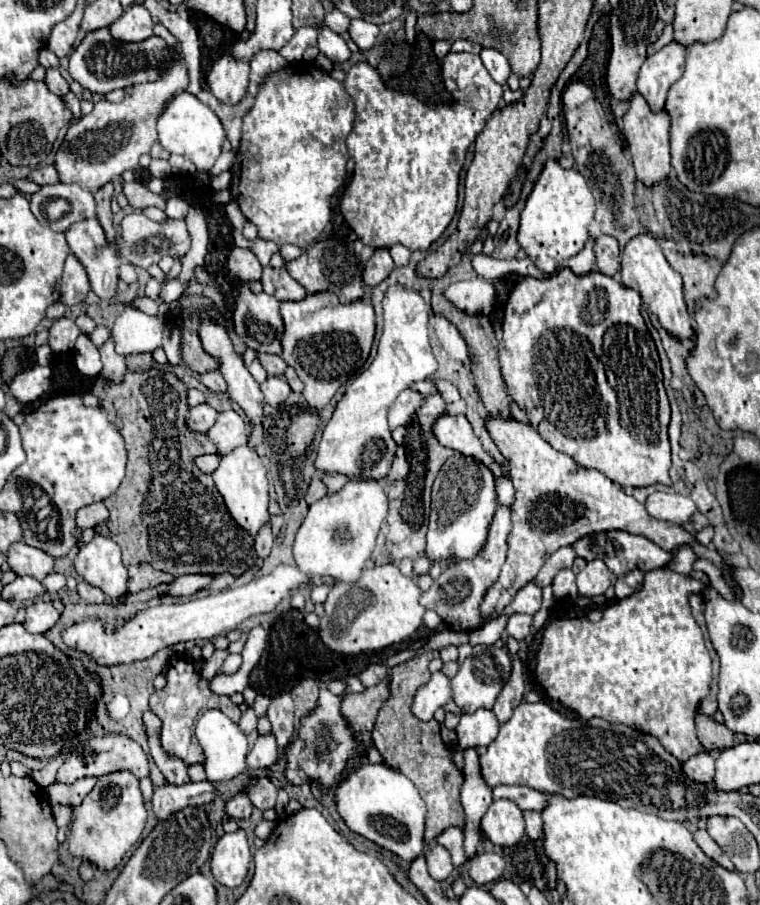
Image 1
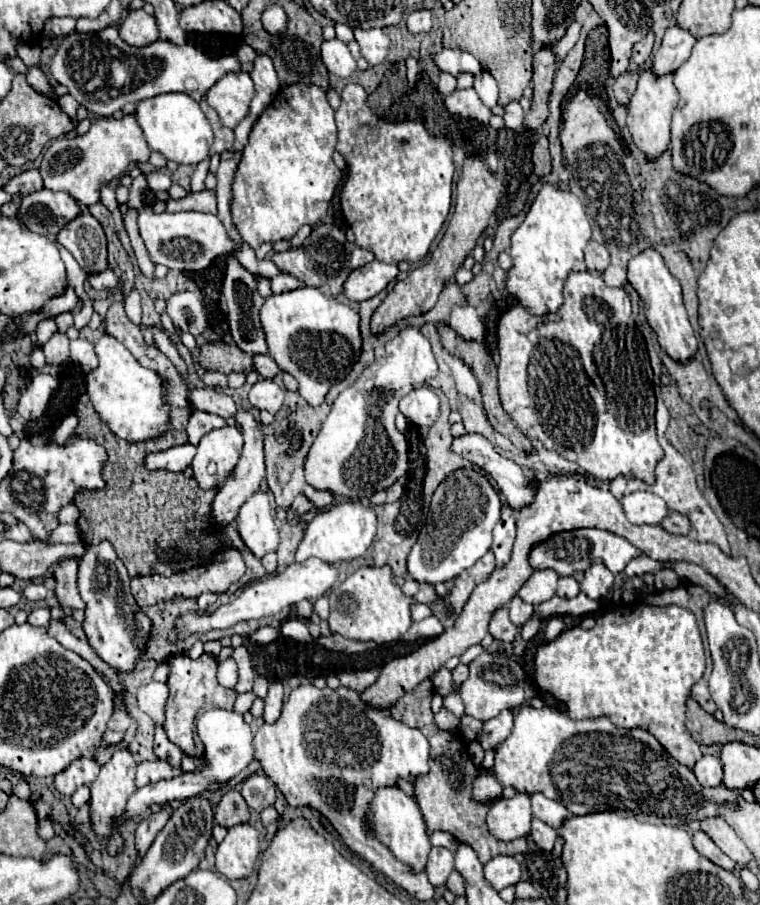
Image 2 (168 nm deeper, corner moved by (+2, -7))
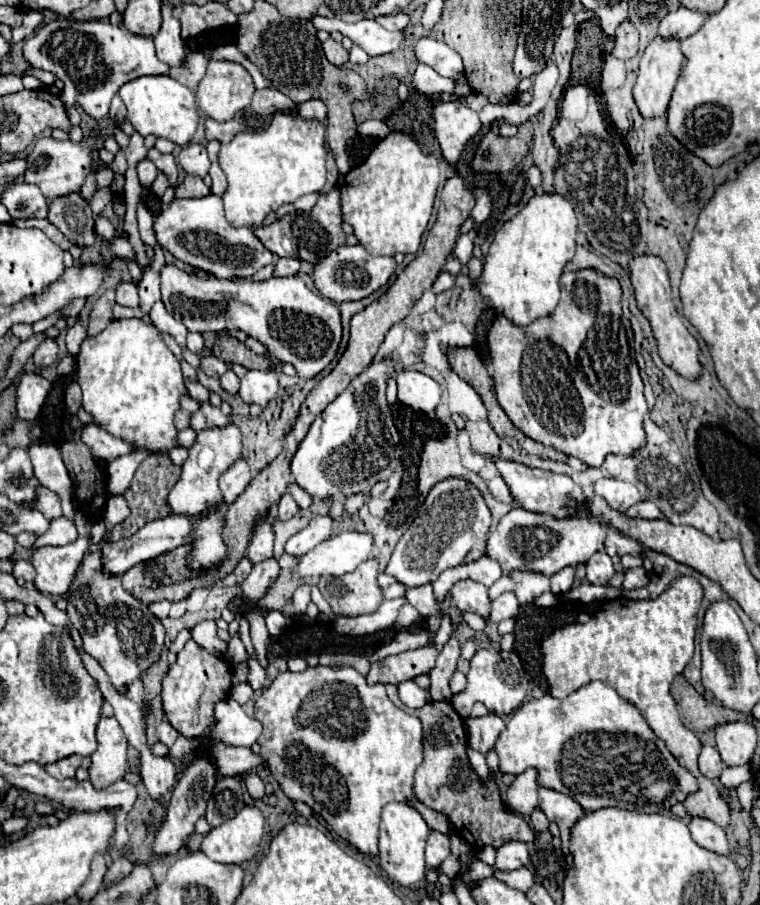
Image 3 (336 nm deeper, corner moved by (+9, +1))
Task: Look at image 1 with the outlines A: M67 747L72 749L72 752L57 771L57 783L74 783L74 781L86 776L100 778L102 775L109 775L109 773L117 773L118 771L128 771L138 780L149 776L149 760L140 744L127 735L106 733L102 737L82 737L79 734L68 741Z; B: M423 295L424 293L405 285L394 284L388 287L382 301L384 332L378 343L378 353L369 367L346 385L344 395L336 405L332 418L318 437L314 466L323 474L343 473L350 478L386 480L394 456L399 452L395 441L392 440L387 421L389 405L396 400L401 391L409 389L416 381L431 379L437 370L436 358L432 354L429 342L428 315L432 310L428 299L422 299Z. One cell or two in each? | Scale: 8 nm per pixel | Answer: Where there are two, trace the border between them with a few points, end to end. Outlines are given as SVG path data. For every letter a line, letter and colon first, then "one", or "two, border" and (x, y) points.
A: one
B: one

